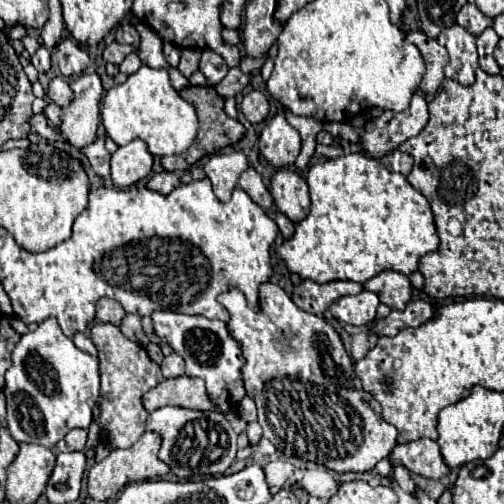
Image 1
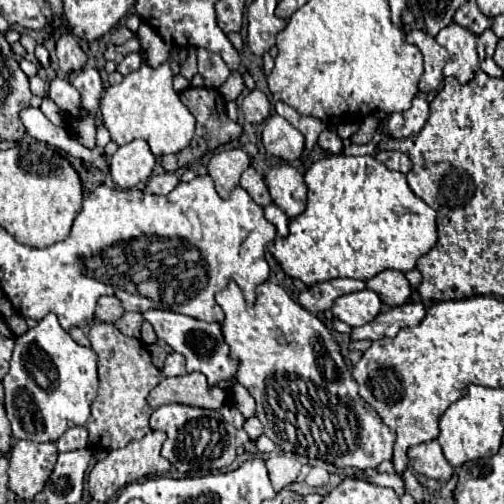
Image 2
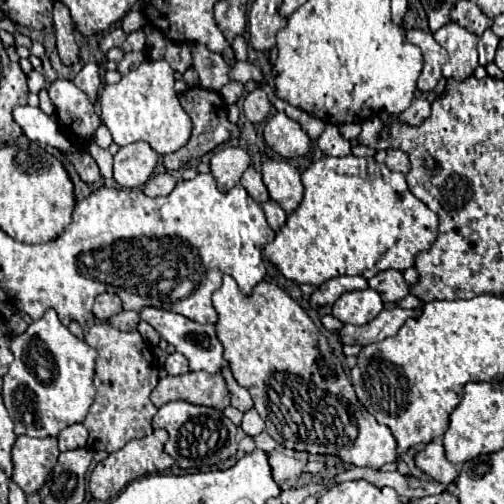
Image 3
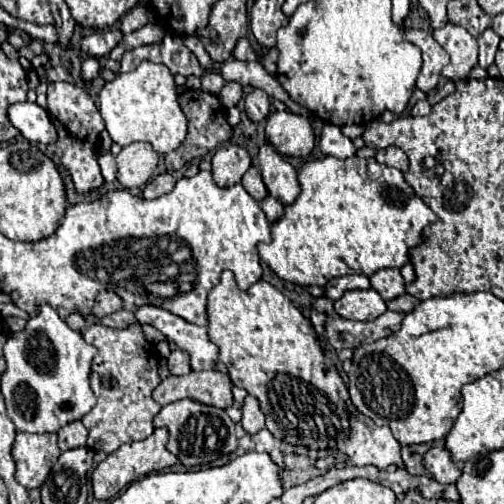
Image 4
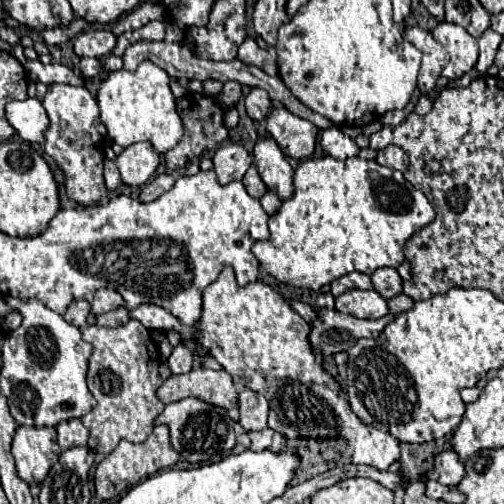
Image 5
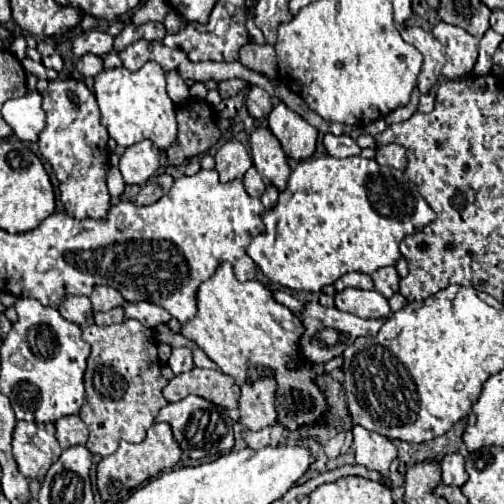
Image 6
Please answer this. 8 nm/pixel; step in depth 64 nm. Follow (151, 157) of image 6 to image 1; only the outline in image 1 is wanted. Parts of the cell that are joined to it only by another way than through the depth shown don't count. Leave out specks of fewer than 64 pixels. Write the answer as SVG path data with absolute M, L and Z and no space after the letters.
M132 140L126 146L120 146L110 160L112 182L118 188L128 188L138 180L146 178L152 170L152 154L144 140Z

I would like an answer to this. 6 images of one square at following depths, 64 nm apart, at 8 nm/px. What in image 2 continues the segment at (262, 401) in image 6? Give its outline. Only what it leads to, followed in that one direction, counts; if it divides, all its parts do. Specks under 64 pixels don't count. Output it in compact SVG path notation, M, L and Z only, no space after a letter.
M250 416L250 418L246 418L246 422L244 422L244 430L246 430L246 434L248 434L252 440L256 440L256 438L264 432L264 426L260 424L258 416Z

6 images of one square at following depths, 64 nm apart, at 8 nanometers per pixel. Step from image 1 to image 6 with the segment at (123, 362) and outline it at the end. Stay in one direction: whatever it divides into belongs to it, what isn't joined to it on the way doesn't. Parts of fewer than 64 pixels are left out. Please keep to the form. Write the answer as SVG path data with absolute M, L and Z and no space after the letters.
M124 320L112 326L92 324L84 328L82 338L92 346L84 374L86 402L80 408L80 418L90 430L86 448L92 454L108 456L118 448L120 440L142 442L146 438L146 430L154 424L158 410L168 404L162 396L168 380L160 374L154 332L138 320Z

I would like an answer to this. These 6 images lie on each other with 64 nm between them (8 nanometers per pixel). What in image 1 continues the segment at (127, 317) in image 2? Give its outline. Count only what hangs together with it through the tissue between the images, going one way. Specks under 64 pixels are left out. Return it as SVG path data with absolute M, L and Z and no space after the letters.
M126 314L124 316L124 320L122 320L122 324L120 324L120 330L122 330L122 334L126 336L126 338L130 338L130 340L134 340L134 342L138 342L138 344L142 344L142 346L148 346L148 336L142 332L142 316L136 316L136 314Z

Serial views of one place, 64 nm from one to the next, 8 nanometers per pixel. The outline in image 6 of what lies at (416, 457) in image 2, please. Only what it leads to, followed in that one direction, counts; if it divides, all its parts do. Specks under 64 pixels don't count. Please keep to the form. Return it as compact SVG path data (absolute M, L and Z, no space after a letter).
M446 454L440 462L440 468L442 468L442 484L458 486L458 488L466 484L468 474L464 470L462 454Z

